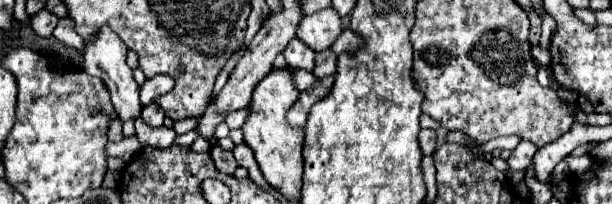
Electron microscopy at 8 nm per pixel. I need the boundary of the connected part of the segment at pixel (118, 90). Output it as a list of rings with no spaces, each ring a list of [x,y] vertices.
[[[101,27],[97,39],[93,43],[85,43],[85,55],[83,55],[83,71],[89,75],[99,77],[109,93],[111,93],[111,101],[115,107],[115,113],[121,121],[133,121],[141,115],[141,101],[139,101],[139,85],[133,79],[133,71],[131,67],[125,63],[125,55],[127,55],[127,47],[125,43],[109,29],[109,27]]]

